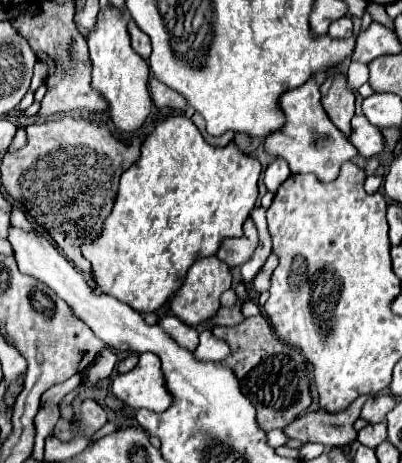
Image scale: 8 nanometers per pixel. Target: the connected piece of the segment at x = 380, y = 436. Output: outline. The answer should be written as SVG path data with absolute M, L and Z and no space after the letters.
M376 423L376 425L366 425L364 429L358 431L358 441L364 443L366 447L376 447L382 441L386 441L386 423Z

